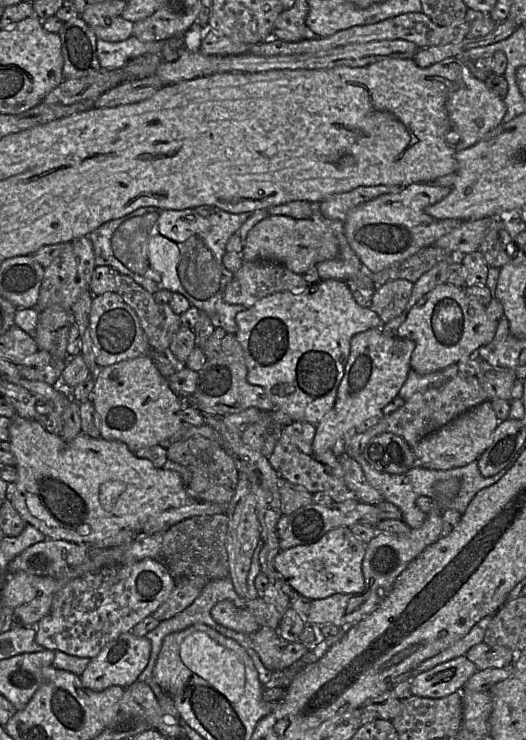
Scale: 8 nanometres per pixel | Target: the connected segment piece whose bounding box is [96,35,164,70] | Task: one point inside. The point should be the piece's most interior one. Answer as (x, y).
(111, 55)

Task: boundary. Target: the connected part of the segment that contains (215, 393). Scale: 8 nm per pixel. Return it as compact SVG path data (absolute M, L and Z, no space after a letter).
M228 333L222 340L220 352L215 357L207 359L203 368L198 371L197 387L191 397L190 404L193 404L202 414L221 417L241 412L248 408L257 408L261 411L275 409L265 390L247 381L247 367L243 350L236 335Z

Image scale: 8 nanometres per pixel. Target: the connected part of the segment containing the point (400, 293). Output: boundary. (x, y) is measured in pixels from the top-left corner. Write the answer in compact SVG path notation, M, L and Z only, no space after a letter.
M397 279L377 286L372 296L371 308L379 315L382 324L404 312L412 289L413 283L406 279Z

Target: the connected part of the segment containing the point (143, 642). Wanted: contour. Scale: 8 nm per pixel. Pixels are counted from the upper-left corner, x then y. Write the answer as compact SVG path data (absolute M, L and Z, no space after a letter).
M125 632L110 641L100 653L92 658L84 672L79 676L82 685L92 691L100 692L111 686L129 687L137 681L147 667L151 653L151 643L144 637L137 637L132 632Z

